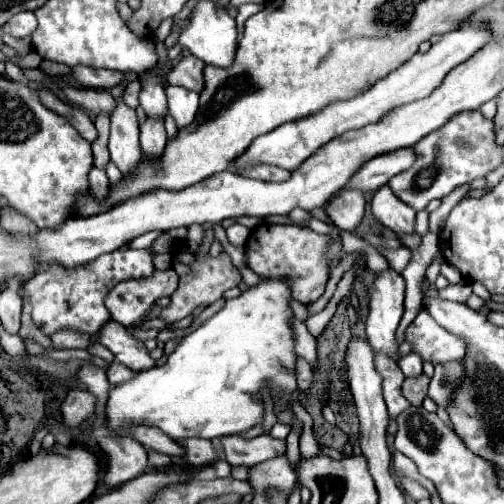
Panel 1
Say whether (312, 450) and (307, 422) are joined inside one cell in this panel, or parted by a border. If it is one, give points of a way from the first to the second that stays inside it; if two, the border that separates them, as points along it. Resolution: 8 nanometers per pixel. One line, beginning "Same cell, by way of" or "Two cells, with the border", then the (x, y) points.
Same cell, by way of (307, 436)

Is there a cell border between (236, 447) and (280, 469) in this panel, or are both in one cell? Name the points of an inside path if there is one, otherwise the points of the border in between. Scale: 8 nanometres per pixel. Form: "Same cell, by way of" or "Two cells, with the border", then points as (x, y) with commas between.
Two cells, with the border (250, 467), (253, 467), (257, 464), (265, 463), (267, 460), (277, 459), (279, 456), (285, 455)

